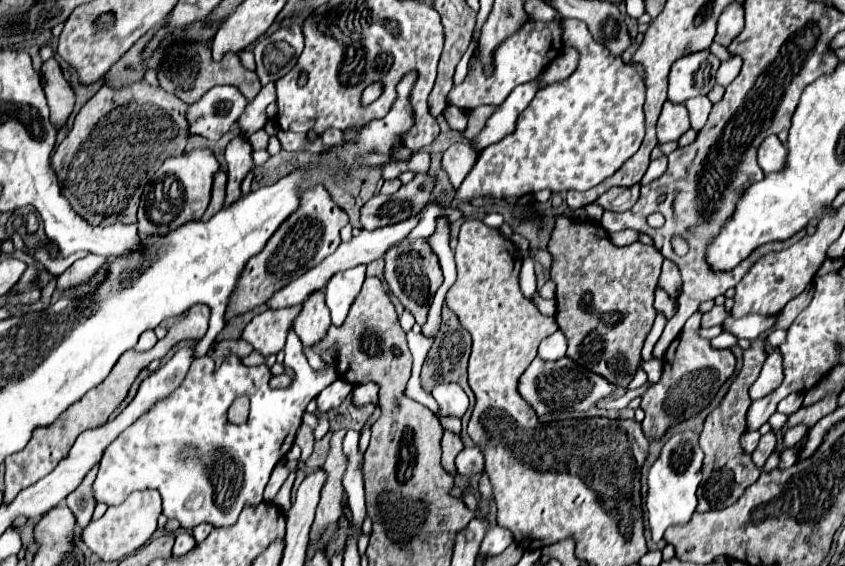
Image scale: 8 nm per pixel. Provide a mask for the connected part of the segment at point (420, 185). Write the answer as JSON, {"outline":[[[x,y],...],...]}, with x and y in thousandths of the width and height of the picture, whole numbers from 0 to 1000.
{"outline":[[[491,307],[491,314],[484,325],[475,329],[467,343],[441,346],[427,371],[430,403],[444,406],[496,382],[512,350],[510,346],[512,329],[515,329],[515,311]]]}

